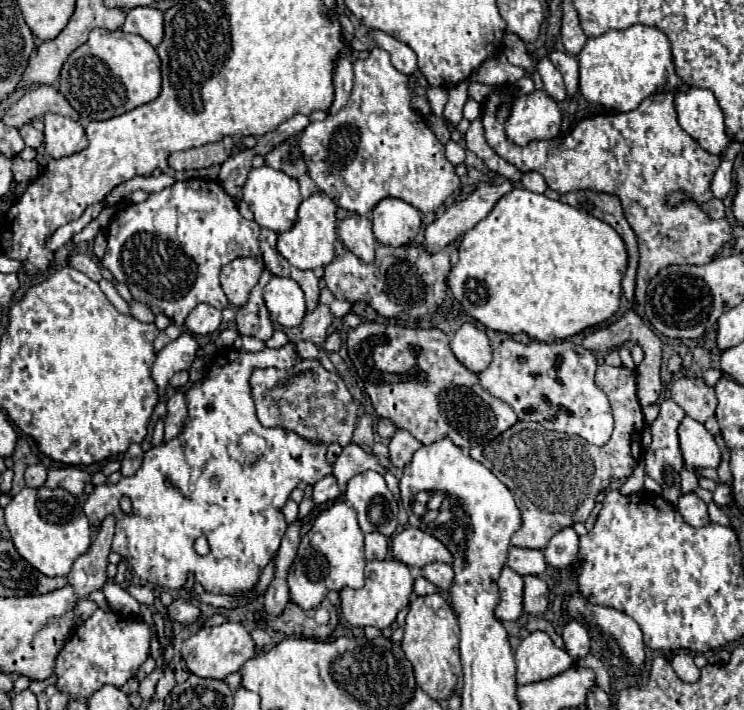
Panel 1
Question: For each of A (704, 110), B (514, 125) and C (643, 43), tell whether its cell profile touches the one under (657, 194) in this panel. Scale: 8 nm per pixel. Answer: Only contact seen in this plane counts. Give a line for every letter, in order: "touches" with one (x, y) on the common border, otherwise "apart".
A: touches (688, 133)
B: touches (515, 143)
C: touches (643, 99)

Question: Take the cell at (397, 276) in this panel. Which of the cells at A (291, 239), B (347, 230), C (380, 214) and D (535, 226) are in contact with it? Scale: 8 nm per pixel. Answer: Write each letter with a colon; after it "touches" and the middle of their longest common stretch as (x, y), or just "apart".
A: touches (327, 263)
B: touches (362, 259)
C: touches (396, 245)
D: touches (447, 275)

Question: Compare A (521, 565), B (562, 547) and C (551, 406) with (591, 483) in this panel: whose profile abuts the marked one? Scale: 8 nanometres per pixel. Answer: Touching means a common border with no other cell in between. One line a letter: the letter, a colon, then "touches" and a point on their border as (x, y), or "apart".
A: touches (526, 547)
B: touches (554, 534)
C: touches (579, 435)

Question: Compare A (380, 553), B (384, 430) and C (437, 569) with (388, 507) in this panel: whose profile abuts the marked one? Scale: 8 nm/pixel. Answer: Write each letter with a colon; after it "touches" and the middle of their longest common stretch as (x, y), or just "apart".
A: touches (379, 532)
B: apart
C: apart

